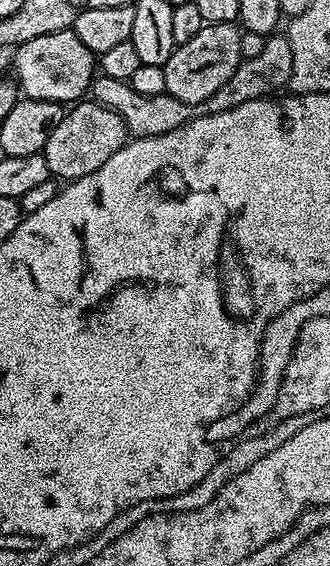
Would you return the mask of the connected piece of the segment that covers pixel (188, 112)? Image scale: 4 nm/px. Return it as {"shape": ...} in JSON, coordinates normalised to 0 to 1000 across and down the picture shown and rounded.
{"shape":[[[827,58],[803,67],[794,94],[782,94],[782,101],[758,101],[727,110],[709,136],[697,136],[691,148],[673,157],[661,157],[661,164],[648,164],[648,171],[624,171],[624,178],[609,182],[539,178],[539,171],[506,164],[479,171],[430,171],[430,164],[406,164],[397,145],[306,131],[294,131],[282,138],[273,168],[288,180],[352,196],[358,207],[370,207],[391,240],[418,246],[491,242],[491,235],[515,235],[515,228],[539,228],[600,207],[673,200],[685,193],[709,193],[745,178],[824,171],[858,163],[873,152],[888,122],[891,94],[879,87],[870,60]]]}

